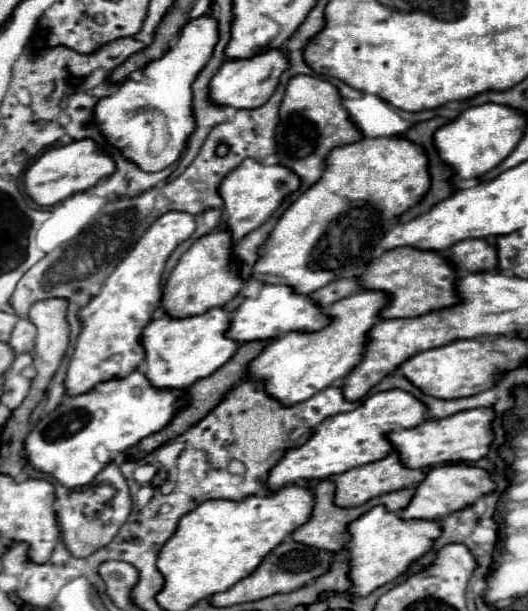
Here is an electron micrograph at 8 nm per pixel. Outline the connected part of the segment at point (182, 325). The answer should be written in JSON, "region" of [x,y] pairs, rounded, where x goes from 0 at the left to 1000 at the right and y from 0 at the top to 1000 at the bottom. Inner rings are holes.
{"region":[[[400,504],[384,517],[331,524],[309,514],[271,540],[263,560],[275,573],[275,619],[297,638],[350,638],[366,625],[392,619],[422,599],[449,573],[449,560],[430,553],[434,514],[422,504]]]}

